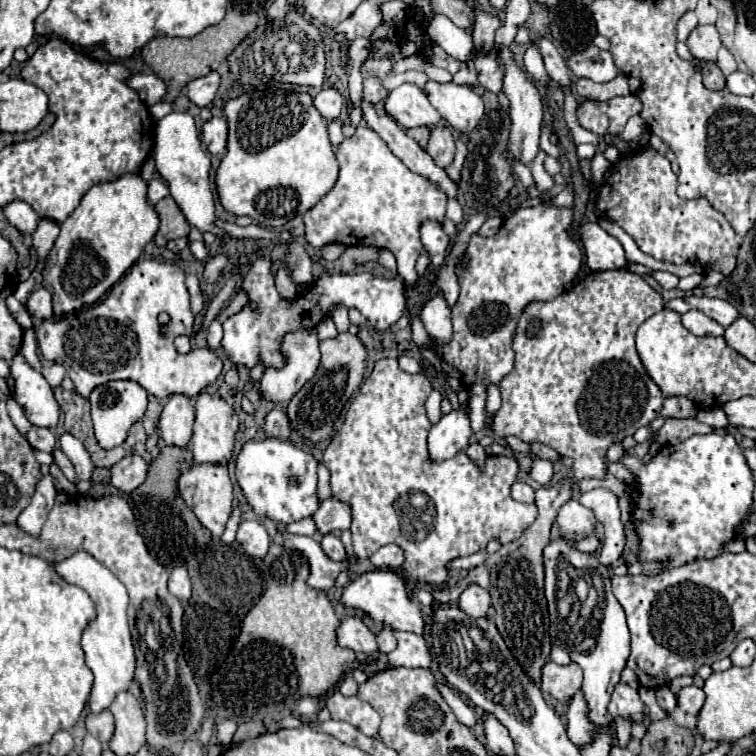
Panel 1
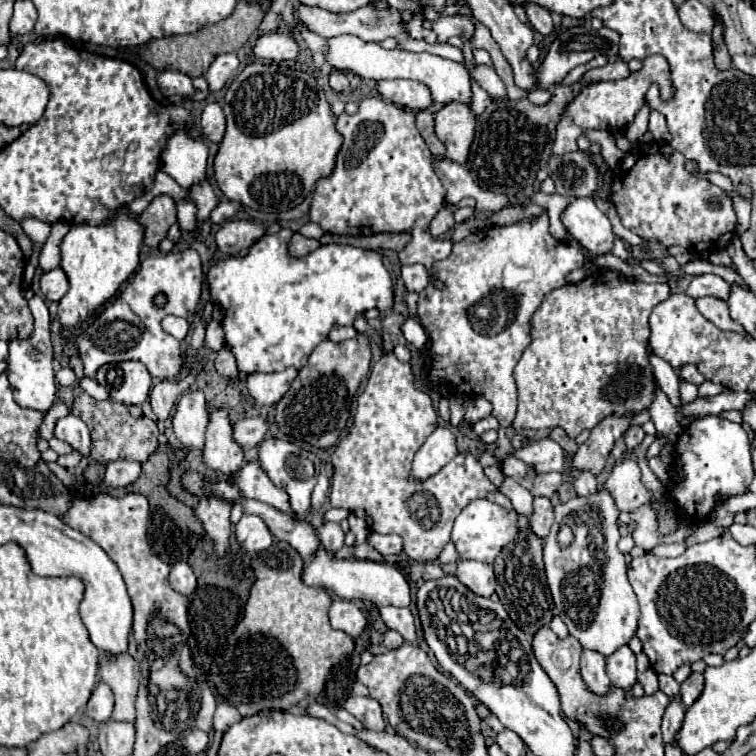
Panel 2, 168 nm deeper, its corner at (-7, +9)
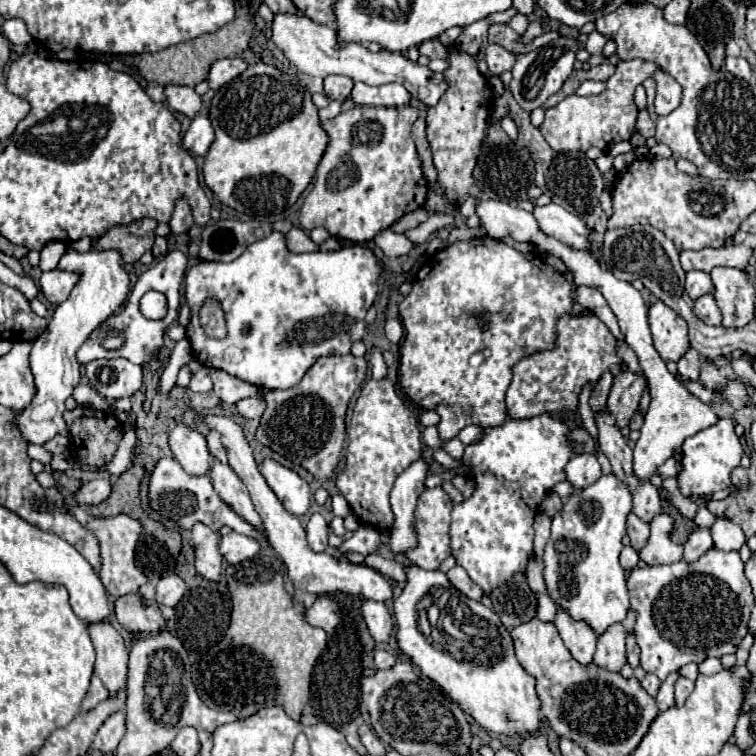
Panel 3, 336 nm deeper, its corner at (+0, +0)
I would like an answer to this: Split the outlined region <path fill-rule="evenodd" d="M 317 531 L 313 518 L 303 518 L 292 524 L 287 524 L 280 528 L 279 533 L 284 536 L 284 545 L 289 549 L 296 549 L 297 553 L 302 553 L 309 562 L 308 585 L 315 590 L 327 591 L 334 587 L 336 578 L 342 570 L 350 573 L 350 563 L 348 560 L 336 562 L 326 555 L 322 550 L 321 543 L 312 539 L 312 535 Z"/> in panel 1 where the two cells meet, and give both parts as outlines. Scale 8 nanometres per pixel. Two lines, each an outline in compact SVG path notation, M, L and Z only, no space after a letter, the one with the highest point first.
M311 517L303 518L302 520L298 520L298 522L294 522L292 524L287 524L285 526L282 526L282 528L289 534L309 537L314 535L317 531L315 522Z
M280 528L279 533L284 536L284 545L289 549L296 549L297 553L302 553L309 562L308 585L315 590L327 591L334 587L336 578L342 570L350 573L350 563L348 560L336 562L326 555L322 550L321 543L316 542L309 536L293 535Z

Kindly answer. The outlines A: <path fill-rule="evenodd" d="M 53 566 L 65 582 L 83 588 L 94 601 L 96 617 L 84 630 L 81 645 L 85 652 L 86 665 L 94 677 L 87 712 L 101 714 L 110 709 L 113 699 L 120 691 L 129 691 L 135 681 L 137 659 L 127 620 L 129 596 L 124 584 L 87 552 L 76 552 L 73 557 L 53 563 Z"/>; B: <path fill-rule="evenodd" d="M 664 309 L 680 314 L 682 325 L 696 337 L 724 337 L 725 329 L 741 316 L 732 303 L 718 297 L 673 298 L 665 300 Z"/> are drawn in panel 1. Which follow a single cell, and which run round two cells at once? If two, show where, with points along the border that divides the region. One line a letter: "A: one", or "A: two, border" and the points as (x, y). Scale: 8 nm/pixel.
A: one
B: two, border (681, 315), (689, 309), (699, 309), (725, 328)

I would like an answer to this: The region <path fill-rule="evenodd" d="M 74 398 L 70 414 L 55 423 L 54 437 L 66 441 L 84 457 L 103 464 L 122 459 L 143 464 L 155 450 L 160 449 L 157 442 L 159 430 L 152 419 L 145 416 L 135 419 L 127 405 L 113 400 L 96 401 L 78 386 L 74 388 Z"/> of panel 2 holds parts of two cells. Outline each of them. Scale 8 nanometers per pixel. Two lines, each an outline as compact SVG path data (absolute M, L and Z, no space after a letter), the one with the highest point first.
M81 387L74 388L74 400L70 414L79 416L89 428L91 436L90 458L98 463L111 463L112 461L128 459L142 463L160 449L157 437L159 430L152 419L132 417L127 405L118 401L96 401Z
M69 414L59 418L55 423L54 437L66 441L74 450L90 459L90 431L79 416Z

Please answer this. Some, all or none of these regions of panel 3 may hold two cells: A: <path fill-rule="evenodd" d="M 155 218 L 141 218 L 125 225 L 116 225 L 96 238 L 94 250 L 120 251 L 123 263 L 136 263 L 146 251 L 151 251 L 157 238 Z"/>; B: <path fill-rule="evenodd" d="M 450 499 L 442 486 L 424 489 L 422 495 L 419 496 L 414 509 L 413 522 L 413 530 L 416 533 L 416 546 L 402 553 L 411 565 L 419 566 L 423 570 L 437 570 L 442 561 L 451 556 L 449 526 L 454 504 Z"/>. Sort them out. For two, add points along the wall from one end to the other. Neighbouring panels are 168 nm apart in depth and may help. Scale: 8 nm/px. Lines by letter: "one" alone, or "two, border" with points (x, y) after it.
A: one
B: one

